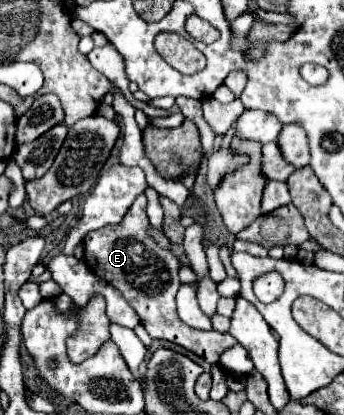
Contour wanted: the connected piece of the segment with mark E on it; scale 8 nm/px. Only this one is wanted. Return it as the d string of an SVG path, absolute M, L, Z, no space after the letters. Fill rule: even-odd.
M141 194L117 226L105 226L101 230L89 232L83 238L85 244L85 262L87 266L109 284L113 284L119 292L123 292L125 300L135 308L141 318L141 324L151 334L151 338L169 340L179 344L209 364L217 364L221 352L231 348L237 340L233 336L217 332L217 330L193 330L183 324L177 316L175 308L175 294L181 286L179 282L179 260L171 254L161 250L153 238L147 234L149 218L147 218L147 196Z

